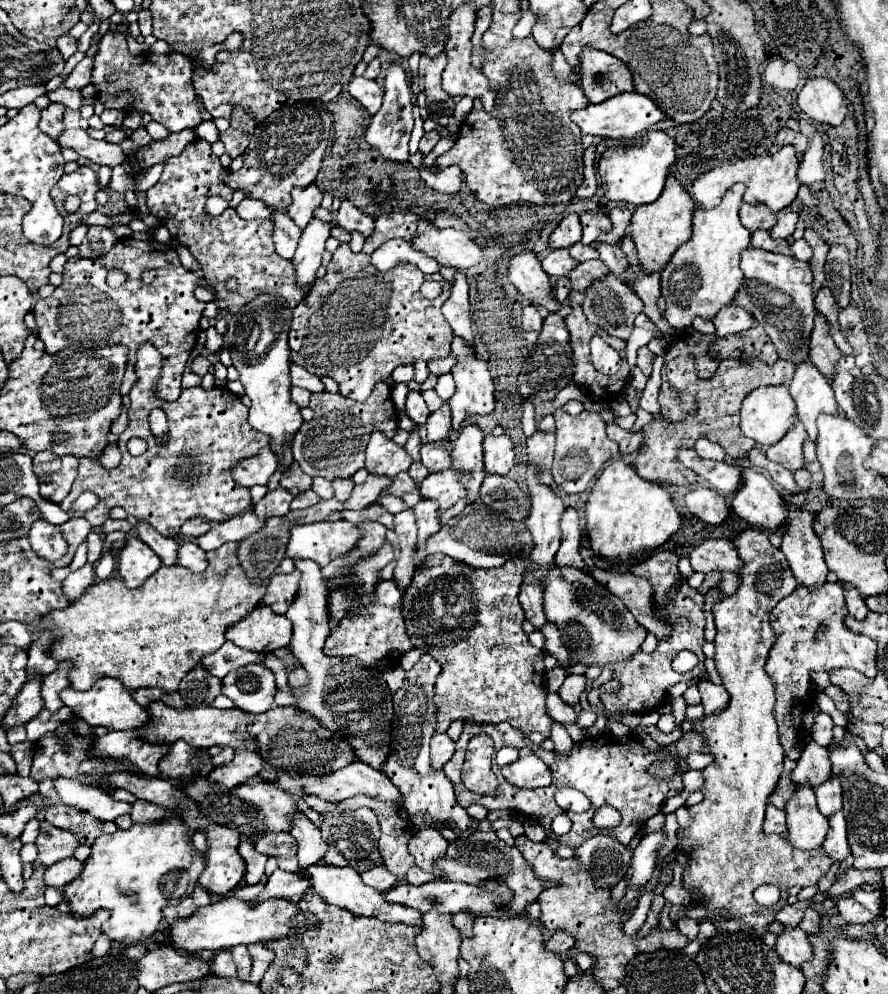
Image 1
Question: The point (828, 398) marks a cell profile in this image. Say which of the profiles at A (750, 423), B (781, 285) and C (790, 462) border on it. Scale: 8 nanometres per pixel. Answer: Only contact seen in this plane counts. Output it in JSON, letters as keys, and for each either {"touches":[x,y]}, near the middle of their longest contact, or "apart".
{"A":{"touches":[793,401]},"B":{"touches":[802,361]},"C":{"touches":[803,426]}}

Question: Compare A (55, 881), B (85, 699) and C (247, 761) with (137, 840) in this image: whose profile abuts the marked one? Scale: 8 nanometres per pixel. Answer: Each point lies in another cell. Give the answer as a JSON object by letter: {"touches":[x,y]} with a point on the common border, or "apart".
{"A":{"touches":[75,878]},"B":"apart","C":"apart"}

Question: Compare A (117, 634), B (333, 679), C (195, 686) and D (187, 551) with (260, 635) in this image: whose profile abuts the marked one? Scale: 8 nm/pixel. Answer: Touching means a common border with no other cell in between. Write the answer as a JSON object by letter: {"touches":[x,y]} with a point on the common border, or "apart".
{"A":{"touches":[238,622]},"B":{"touches":[291,627]},"C":"apart","D":"apart"}

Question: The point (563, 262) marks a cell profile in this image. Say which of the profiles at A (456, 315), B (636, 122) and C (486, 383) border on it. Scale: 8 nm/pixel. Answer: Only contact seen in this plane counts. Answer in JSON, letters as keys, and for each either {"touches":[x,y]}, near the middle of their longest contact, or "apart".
{"A":"apart","B":"apart","C":"apart"}

